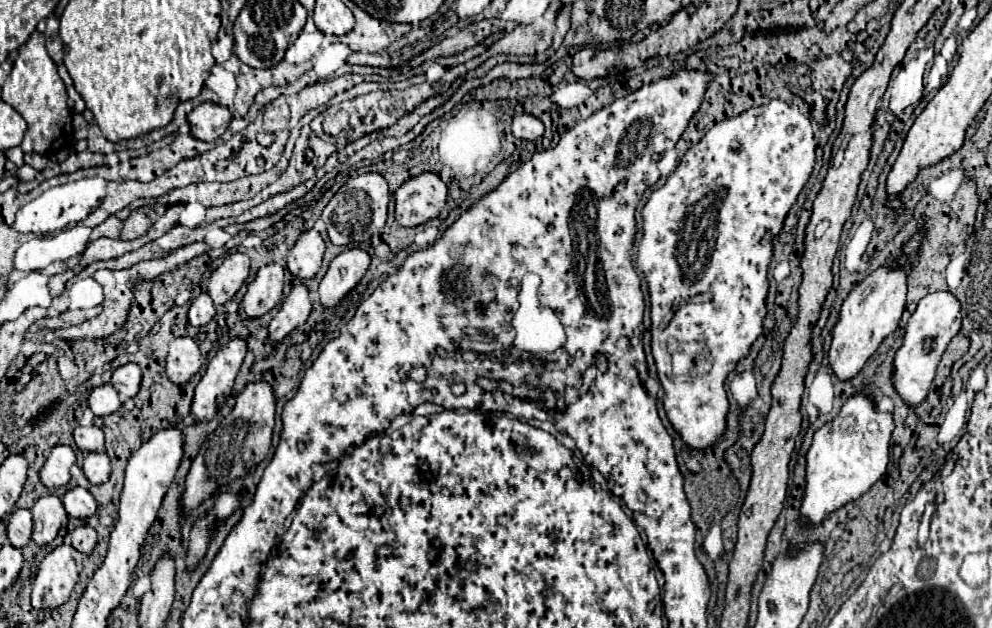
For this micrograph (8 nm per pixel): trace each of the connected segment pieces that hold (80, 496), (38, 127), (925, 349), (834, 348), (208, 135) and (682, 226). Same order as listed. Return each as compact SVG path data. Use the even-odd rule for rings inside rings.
M81 486L67 490L63 496L63 504L71 518L89 518L97 512L97 500L87 488Z
M33 32L31 38L19 48L19 56L13 64L13 70L3 84L1 100L13 106L27 122L27 132L21 142L23 152L47 154L55 148L59 150L73 142L73 124L71 110L67 106L65 84L57 74L55 62L45 50L45 38L41 32Z
M949 290L927 294L919 302L915 316L911 316L911 320L907 324L903 346L897 350L895 374L893 374L893 384L899 392L899 396L909 406L917 406L925 400L929 386L935 378L935 368L937 368L945 348L957 336L959 330L961 330L961 304Z
M925 214L919 216L919 224L921 224L919 230L903 244L903 256L907 258L907 262L879 266L875 272L863 278L845 298L841 312L839 312L839 322L833 330L833 342L831 342L831 352L829 352L829 364L837 378L851 380L853 376L857 376L861 368L865 366L865 362L869 360L869 356L881 346L881 340L885 340L885 336L891 336L899 328L899 320L901 320L901 314L907 302L907 276L917 266L919 250L927 236Z
M203 102L189 112L187 122L189 122L193 138L199 138L203 142L213 142L229 126L231 112L229 112L229 108L225 108L221 104Z
M771 100L769 104L751 108L735 118L729 118L721 124L715 124L695 146L687 150L687 154L681 158L679 166L675 172L667 178L665 186L655 190L647 204L641 210L643 218L643 236L637 246L637 266L643 272L649 294L651 294L651 334L653 334L653 358L657 364L657 374L661 380L661 386L665 390L663 396L663 406L667 410L667 418L673 424L675 432L681 436L687 448L691 450L707 450L717 446L723 440L723 434L727 432L727 414L729 414L729 400L727 400L727 390L725 390L725 380L729 372L735 368L735 364L749 356L749 350L753 342L761 336L763 332L763 320L767 316L767 292L769 292L769 280L767 280L767 270L769 262L773 256L773 238L779 236L783 230L783 222L791 210L791 206L797 202L797 196L805 182L809 180L811 172L815 166L815 138L813 138L813 128L811 122L805 114L799 110L791 108L783 100Z

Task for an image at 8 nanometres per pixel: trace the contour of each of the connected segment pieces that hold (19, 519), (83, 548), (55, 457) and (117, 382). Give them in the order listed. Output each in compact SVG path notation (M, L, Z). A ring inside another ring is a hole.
M17 508L15 512L11 512L7 524L7 536L15 548L23 548L31 540L31 530L33 530L31 510Z
M83 524L83 526L77 526L73 532L71 532L71 544L79 550L79 552L85 552L89 554L95 544L97 544L97 532L93 526L89 524Z
M55 446L45 460L39 478L47 488L59 488L69 482L69 468L75 462L75 452L69 446Z
M137 364L119 366L111 376L111 384L123 398L133 398L139 392L141 368Z

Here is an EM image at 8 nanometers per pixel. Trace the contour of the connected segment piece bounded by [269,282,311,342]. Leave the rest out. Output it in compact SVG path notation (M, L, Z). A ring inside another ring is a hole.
M295 282L277 316L269 324L269 338L275 342L283 340L289 332L301 326L309 318L309 314L311 314L309 288L303 282Z

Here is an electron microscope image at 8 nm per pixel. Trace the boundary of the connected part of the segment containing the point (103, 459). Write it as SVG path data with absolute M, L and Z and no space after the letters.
M89 452L83 462L83 474L91 484L103 484L111 474L111 460L107 452Z

